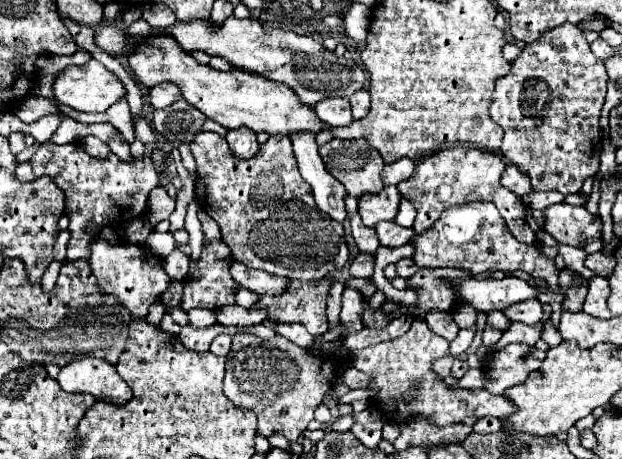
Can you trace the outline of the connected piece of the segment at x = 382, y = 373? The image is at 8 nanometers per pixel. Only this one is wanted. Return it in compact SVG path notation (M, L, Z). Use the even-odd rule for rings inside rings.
M413 321L411 329L393 341L377 343L365 347L357 353L351 353L353 367L371 377L369 387L377 387L377 409L391 421L405 421L411 415L427 415L435 425L459 423L469 415L475 417L509 417L517 411L513 401L503 395L491 395L483 389L449 389L437 375L431 371L431 363L439 357L449 355L449 343L443 337L437 337L429 331L425 321ZM421 381L419 389L413 385Z

